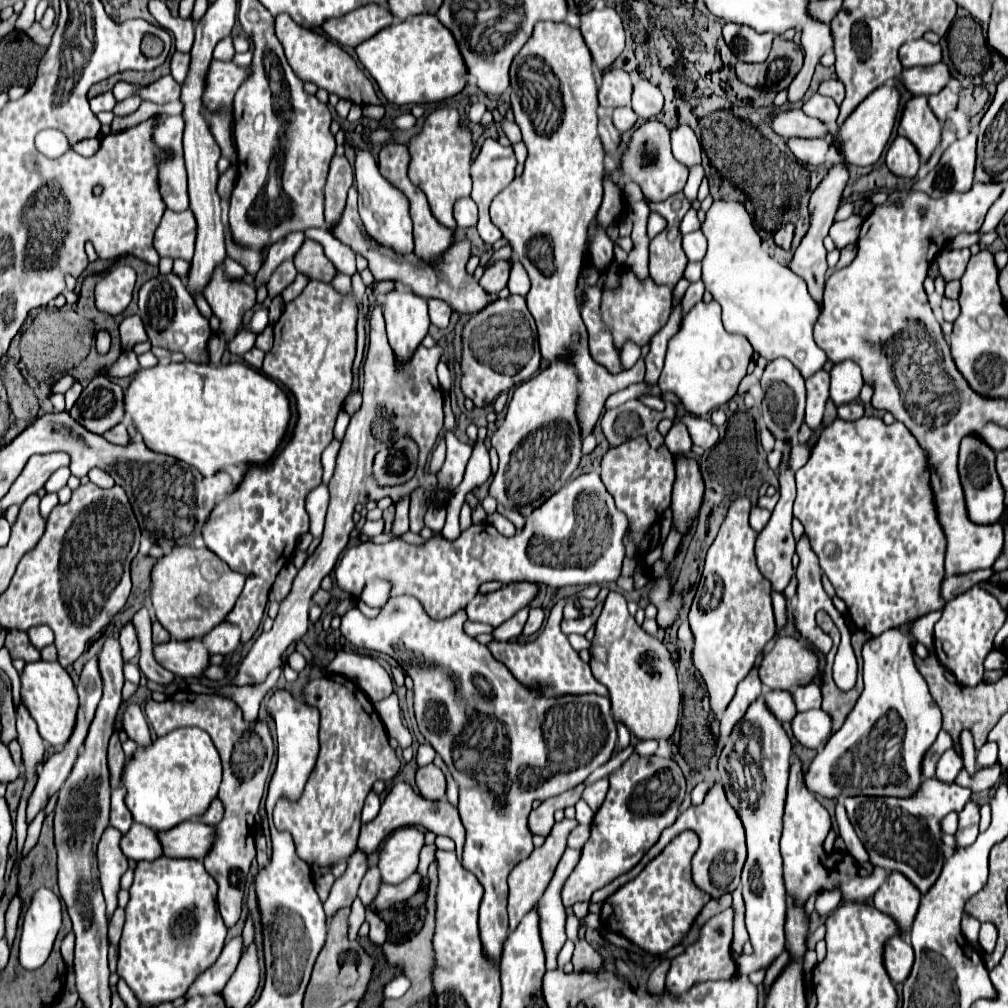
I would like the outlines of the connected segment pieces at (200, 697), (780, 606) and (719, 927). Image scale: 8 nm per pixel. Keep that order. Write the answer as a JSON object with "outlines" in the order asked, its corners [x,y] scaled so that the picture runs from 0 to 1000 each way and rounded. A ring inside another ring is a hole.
{"outlines":[[[[179,685],[165,692],[165,696],[147,694],[145,712],[155,730],[167,728],[173,722],[194,720],[204,724],[212,734],[212,740],[220,752],[222,772],[216,784],[216,792],[222,798],[222,812],[214,817],[214,831],[208,845],[202,849],[204,863],[216,875],[216,903],[224,915],[224,919],[232,919],[238,911],[242,877],[248,877],[248,857],[254,851],[252,843],[252,810],[256,806],[258,794],[262,790],[270,750],[272,736],[268,732],[266,720],[262,716],[244,716],[240,704],[232,694],[216,690],[216,688],[194,688]]],[[[766,587],[766,603],[768,603],[770,619],[772,619],[772,625],[774,625],[780,619],[780,595],[774,587]]],[[[726,901],[718,903],[716,907],[708,909],[700,919],[696,921],[696,929],[690,937],[683,938],[677,948],[671,948],[667,952],[663,970],[661,970],[661,980],[669,986],[681,984],[687,976],[690,974],[700,974],[700,972],[722,972],[730,966],[730,956],[724,946],[724,935],[726,935]]]]}

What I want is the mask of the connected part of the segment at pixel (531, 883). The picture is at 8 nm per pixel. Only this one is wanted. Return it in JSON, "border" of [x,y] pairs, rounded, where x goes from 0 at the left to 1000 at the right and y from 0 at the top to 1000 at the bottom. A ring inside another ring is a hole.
{"border":[[[560,812],[558,815],[552,815],[546,829],[542,831],[542,835],[530,843],[522,853],[518,853],[514,859],[510,859],[510,863],[504,869],[504,877],[506,877],[506,891],[504,891],[504,911],[506,911],[506,923],[510,923],[514,919],[514,915],[534,897],[536,889],[540,887],[544,875],[550,869],[550,863],[558,851],[558,845],[562,843],[562,831],[565,827],[565,823],[569,823],[573,819],[570,813]]]}

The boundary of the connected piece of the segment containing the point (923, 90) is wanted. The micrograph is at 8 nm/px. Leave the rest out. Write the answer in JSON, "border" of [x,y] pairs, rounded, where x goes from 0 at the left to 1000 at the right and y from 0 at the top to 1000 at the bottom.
{"border":[[[937,62],[925,65],[909,65],[903,69],[895,69],[895,83],[907,95],[923,95],[931,93],[942,81],[942,69]]]}

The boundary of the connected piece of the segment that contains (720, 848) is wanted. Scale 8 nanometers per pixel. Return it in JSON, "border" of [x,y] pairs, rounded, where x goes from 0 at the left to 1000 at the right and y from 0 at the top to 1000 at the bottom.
{"border":[[[714,778],[706,780],[706,784],[700,788],[700,794],[694,800],[685,800],[681,806],[677,806],[673,810],[673,813],[663,819],[655,828],[651,837],[639,848],[635,855],[621,867],[613,869],[609,875],[605,875],[603,879],[595,881],[593,885],[587,887],[587,895],[599,895],[603,889],[607,889],[615,879],[619,879],[621,875],[629,872],[639,862],[641,857],[648,853],[657,843],[664,837],[667,831],[680,823],[687,823],[692,827],[694,831],[694,841],[687,851],[687,873],[692,881],[696,881],[700,887],[704,887],[704,891],[714,891],[718,889],[722,883],[730,883],[730,879],[734,877],[734,865],[740,853],[740,835],[738,835],[738,821],[736,815],[732,812],[732,808],[728,806],[728,802],[722,798],[718,782]]]}

